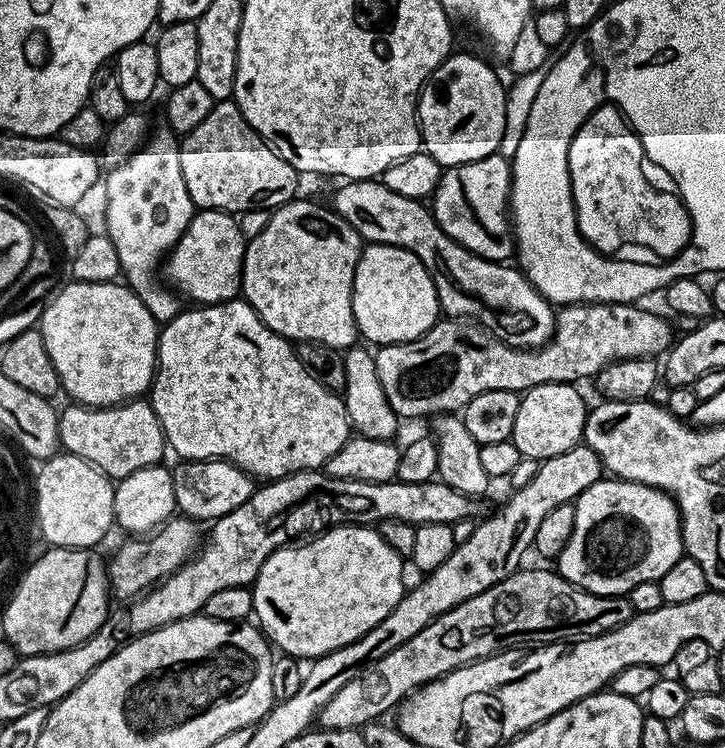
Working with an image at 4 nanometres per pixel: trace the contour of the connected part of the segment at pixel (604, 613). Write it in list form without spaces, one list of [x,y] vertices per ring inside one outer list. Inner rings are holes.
[[[521,567],[514,574],[510,574],[502,582],[490,586],[482,594],[474,594],[474,598],[466,598],[458,606],[446,610],[430,626],[422,626],[414,638],[402,642],[402,646],[394,646],[386,658],[378,658],[378,662],[370,662],[330,702],[322,706],[318,717],[321,728],[330,730],[346,730],[347,728],[361,729],[371,720],[378,720],[388,715],[416,689],[442,678],[447,672],[453,672],[464,664],[473,664],[496,652],[502,652],[505,648],[517,646],[543,646],[545,644],[567,644],[574,640],[585,640],[591,636],[601,636],[626,622],[632,617],[632,603],[627,595],[623,596],[599,596],[590,594],[578,586],[574,586],[566,578],[562,578],[559,571],[548,568]]]

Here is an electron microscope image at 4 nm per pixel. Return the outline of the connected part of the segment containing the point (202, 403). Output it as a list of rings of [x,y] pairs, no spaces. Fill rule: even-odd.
[[[237,298],[225,304],[205,304],[192,306],[192,309],[181,310],[173,320],[167,321],[159,329],[156,346],[156,374],[152,378],[150,403],[154,414],[158,414],[158,422],[164,427],[164,438],[169,449],[172,448],[184,460],[228,460],[237,464],[249,476],[260,482],[281,480],[295,472],[310,472],[323,469],[324,463],[348,440],[350,425],[344,409],[344,401],[335,392],[323,388],[308,373],[306,366],[296,356],[295,347],[274,330],[270,330],[260,320],[260,316],[248,304],[247,300]]]

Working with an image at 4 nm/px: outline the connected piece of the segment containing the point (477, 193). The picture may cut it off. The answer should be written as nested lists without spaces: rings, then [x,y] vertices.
[[[500,155],[445,167],[431,197],[430,211],[446,235],[466,250],[487,260],[508,262],[514,256],[514,229],[510,223],[512,165],[507,155]]]

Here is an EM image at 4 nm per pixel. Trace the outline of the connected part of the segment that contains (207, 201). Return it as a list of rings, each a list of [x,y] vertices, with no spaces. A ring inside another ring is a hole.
[[[232,100],[213,103],[206,119],[180,140],[180,157],[186,190],[190,190],[192,203],[200,210],[229,214],[252,212],[255,208],[275,210],[297,195],[296,187],[302,180],[301,173],[246,122]]]

